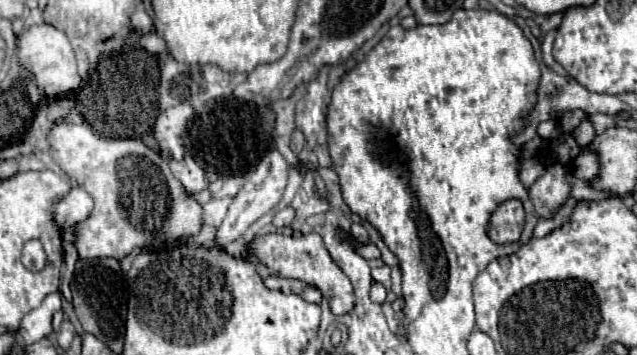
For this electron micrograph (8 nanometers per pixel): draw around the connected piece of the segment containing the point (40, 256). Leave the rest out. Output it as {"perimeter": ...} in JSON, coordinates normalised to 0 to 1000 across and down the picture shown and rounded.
{"perimeter":[[[47,676],[47,682],[38,693],[35,744],[38,744],[44,761],[66,761],[66,755],[69,755],[69,744],[72,744],[72,710],[69,710],[63,676]]]}

